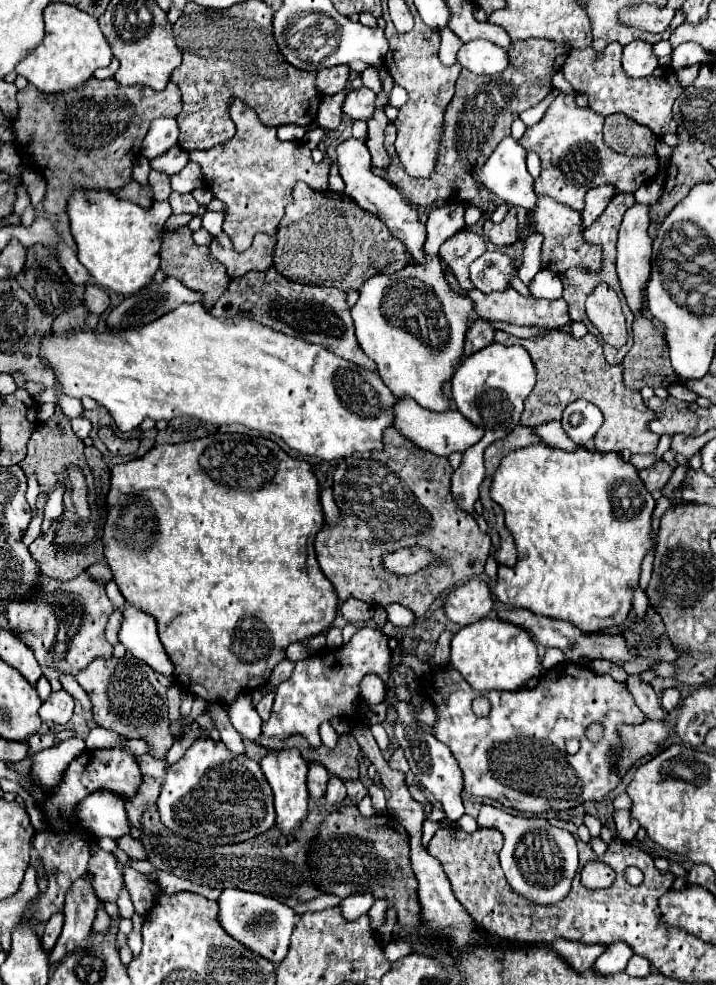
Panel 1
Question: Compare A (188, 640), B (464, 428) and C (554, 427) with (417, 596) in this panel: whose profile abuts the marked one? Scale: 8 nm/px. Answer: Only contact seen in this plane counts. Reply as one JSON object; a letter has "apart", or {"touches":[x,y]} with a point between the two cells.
{"A":{"touches":[328,579]},"B":{"touches":[417,445]},"C":"apart"}

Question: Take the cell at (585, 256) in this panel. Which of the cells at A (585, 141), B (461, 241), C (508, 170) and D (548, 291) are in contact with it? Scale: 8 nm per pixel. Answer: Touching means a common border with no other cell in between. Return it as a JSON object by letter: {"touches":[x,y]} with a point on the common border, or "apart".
{"A":{"touches":[559,202]},"B":"apart","C":{"touches":[534,206]},"D":{"touches":[550,270]}}

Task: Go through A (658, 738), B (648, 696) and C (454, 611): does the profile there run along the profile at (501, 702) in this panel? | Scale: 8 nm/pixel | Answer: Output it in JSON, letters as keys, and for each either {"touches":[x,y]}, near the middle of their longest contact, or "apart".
{"A":{"touches":[621,743]},"B":{"touches":[635,701]},"C":"apart"}

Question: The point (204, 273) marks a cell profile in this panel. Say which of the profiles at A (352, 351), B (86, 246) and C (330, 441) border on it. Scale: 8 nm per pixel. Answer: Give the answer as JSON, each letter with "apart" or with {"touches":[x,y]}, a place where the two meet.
{"A":{"touches":[216,300]},"B":{"touches":[160,248]},"C":{"touches":[203,307]}}

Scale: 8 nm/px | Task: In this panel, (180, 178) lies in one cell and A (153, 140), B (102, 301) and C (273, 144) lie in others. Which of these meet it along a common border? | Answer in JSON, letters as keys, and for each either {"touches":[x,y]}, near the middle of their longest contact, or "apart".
{"A":"apart","B":"apart","C":{"touches":[201,169]}}

